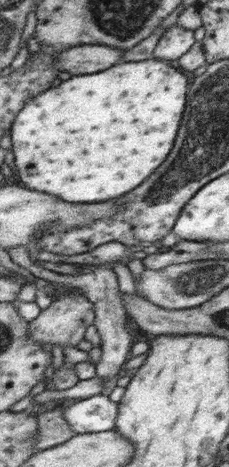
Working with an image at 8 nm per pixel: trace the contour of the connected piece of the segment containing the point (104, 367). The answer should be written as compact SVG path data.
M108 264L97 265L96 270L93 272L77 276L57 272L54 272L54 275L56 275L54 277L54 285L78 288L81 290L81 293L86 295L95 304L95 327L102 341L100 346L102 355L96 364L96 375L105 379L102 394L109 396L114 391L114 387L118 385L118 373L120 373L122 365L131 357L130 349L134 345L131 334L132 323L121 299L122 292L118 290L118 277L116 277L116 273L114 273L112 267Z

